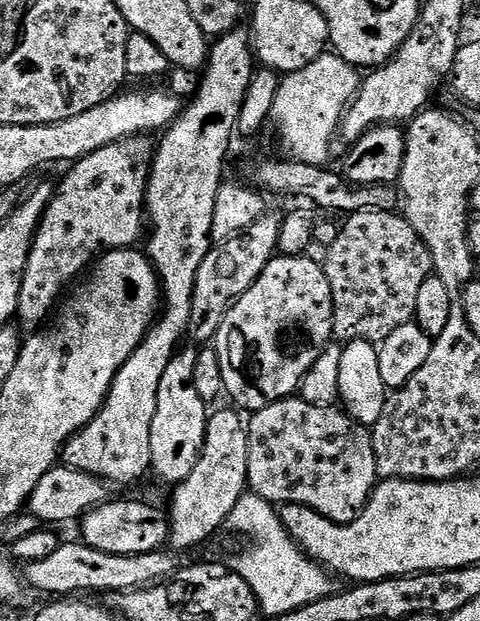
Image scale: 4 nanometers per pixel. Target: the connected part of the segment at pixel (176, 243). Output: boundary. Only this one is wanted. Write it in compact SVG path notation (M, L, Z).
M237 26L219 37L211 45L196 97L183 105L180 115L159 137L160 144L158 140L148 174L146 216L150 221L150 235L146 255L159 277L164 317L160 316L148 328L122 370L118 370L104 405L94 419L65 442L62 460L67 467L88 472L105 482L113 480L116 484L128 484L139 476L149 475L152 467L150 426L158 406L158 382L162 382L166 366L188 331L194 278L198 278L198 266L202 266L202 258L206 258L213 246L211 226L215 199L226 180L224 163L232 148L232 136L237 135L239 114L257 64L252 33L247 27Z

